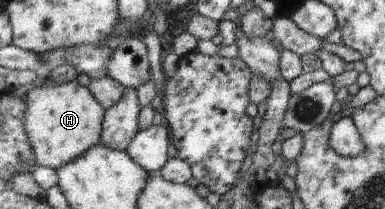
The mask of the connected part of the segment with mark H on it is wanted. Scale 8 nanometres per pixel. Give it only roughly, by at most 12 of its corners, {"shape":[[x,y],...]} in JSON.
{"shape":[[37,80],[23,129],[55,171],[101,144],[105,110],[77,80]]}

